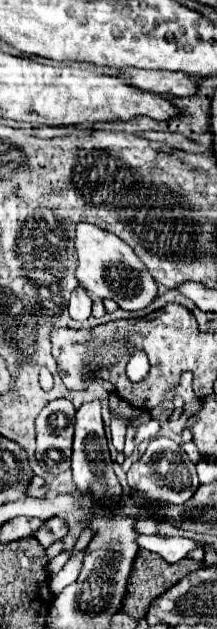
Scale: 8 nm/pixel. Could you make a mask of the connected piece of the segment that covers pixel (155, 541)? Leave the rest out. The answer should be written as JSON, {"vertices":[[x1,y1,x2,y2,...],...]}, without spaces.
{"vertices":[[138,534,136,542,140,544,140,548,160,554,166,562,178,562,192,548,200,546,198,542,194,542,190,538,162,538,162,536,144,536,144,534]]}

